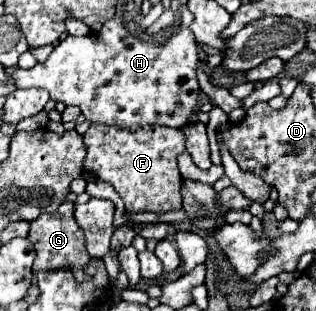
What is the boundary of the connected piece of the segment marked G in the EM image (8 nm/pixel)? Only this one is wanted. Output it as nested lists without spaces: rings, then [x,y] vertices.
[[[64,201],[56,213],[40,215],[40,219],[30,223],[28,239],[36,247],[36,259],[34,259],[34,271],[50,271],[50,269],[72,269],[76,275],[76,281],[84,281],[82,267],[88,263],[90,255],[86,253],[84,245],[84,233],[80,233],[80,227],[76,227],[74,219],[74,205]]]

